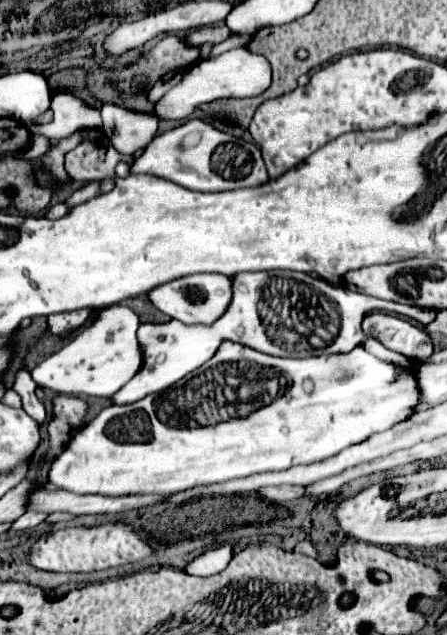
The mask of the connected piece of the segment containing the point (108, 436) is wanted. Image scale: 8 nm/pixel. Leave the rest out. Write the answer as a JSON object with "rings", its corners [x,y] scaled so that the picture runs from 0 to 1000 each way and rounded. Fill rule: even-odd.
{"rings":[[[497,539],[490,550],[465,567],[456,576],[421,589],[412,598],[398,605],[371,611],[358,620],[331,620],[327,627],[286,636],[286,639],[242,639],[233,643],[210,661],[201,661],[166,690],[157,699],[139,709],[130,721],[116,724],[112,740],[107,740],[107,759],[134,772],[166,775],[166,778],[233,778],[233,781],[282,781],[282,778],[389,778],[430,765],[452,765],[452,762],[479,762],[479,759],[501,759],[501,756],[523,756],[523,753],[546,753],[559,746],[577,743],[609,743],[609,740],[644,740],[667,731],[698,731],[738,718],[752,718],[765,706],[779,706],[787,699],[801,699],[819,693],[828,683],[859,680],[877,674],[881,668],[917,658],[922,643],[935,636],[935,614],[926,602],[926,586],[908,586],[881,573],[855,570],[837,564],[832,557],[814,554],[810,548],[792,548],[787,554],[774,557],[725,557],[725,561],[698,561],[698,564],[622,564],[622,561],[595,561],[568,548],[555,548],[546,542],[528,539]]]}

